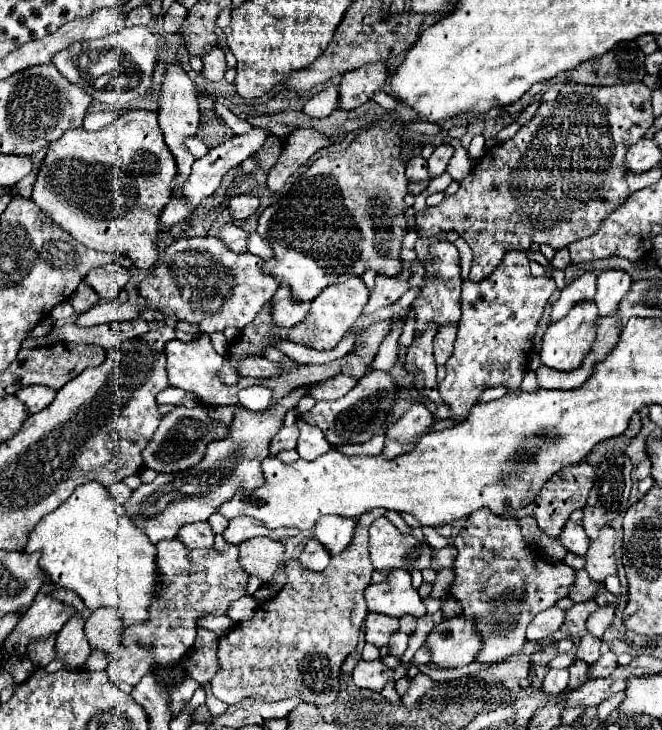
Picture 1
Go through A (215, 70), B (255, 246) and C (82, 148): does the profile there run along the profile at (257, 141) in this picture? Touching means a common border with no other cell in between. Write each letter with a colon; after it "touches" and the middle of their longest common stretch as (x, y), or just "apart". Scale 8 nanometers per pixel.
A: apart
B: apart
C: touches (161, 214)

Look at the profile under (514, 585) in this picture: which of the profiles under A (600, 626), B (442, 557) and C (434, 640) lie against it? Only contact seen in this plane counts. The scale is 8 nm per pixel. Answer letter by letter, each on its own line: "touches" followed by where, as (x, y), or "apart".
A: apart
B: touches (455, 556)
C: touches (479, 631)

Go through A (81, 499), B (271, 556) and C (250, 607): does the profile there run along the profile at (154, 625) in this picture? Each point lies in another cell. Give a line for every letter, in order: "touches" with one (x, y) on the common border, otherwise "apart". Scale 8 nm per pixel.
A: touches (155, 596)
B: touches (239, 562)
C: touches (234, 601)

